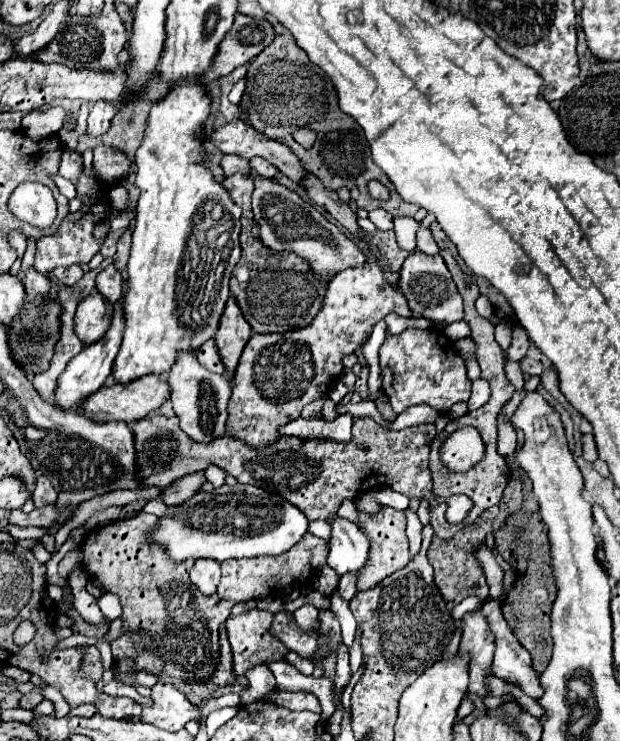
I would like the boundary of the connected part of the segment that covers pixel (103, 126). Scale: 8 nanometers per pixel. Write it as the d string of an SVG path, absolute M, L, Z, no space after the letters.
M97 101L93 103L91 107L91 113L89 113L89 137L103 137L109 129L109 123L111 119L115 117L117 109L115 109L115 103L111 101Z

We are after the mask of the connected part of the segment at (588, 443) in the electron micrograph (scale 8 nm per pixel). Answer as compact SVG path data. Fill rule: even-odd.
M583 435L583 457L593 463L597 459L597 447L595 447L595 439L593 435Z

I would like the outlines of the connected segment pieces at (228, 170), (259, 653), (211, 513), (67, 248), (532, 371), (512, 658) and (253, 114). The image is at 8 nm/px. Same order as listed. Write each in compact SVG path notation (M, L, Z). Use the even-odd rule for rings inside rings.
M224 154L220 166L224 170L225 176L231 176L235 173L241 173L250 176L249 160L243 159L238 155Z
M251 609L245 615L227 619L237 677L245 677L245 673L255 665L273 663L285 657L287 647L269 631L271 625L273 613L261 609Z
M221 485L217 489L201 489L197 491L191 501L183 501L181 505L169 505L167 517L159 517L159 523L147 533L147 539L153 545L159 545L165 549L165 553L173 561L185 561L185 559L239 559L239 557L259 557L259 555L281 555L289 551L307 531L307 517L289 501L275 493L267 493L265 489L259 489L255 485Z
M81 175L79 183L77 183L77 197L83 199L83 207L77 211L77 213L69 213L57 235L53 237L41 237L37 241L37 253L35 253L35 269L43 275L47 275L51 269L63 265L63 267L69 267L69 265L75 265L75 263L89 263L91 257L99 251L101 243L97 243L93 239L93 227L95 223L103 221L105 219L105 213L109 209L109 195L107 195L107 183L95 179L95 175L89 179L85 175Z
M523 357L523 359L519 361L519 365L521 365L521 371L523 371L525 375L541 375L541 371L543 371L541 361L535 361L535 359L529 359L529 357Z
M485 603L483 615L489 623L491 633L495 635L495 657L491 665L491 673L517 683L529 697L539 699L543 695L543 689L539 685L539 679L535 677L535 671L531 669L531 655L527 649L521 647L521 643L511 633L509 625L501 613L501 603Z
M291 33L277 35L267 49L263 49L249 65L247 65L247 87L243 93L243 99L239 103L241 111L247 113L247 121L263 135L267 135L273 141L279 141L287 145L301 161L303 169L313 175L331 191L339 191L341 187L347 187L351 191L351 199L359 209L373 211L377 207L377 201L373 205L373 199L367 195L367 181L379 179L389 191L391 199L381 203L385 211L389 211L393 217L413 217L417 213L417 205L405 203L387 175L373 163L371 159L371 147L365 139L363 129L355 123L353 117L345 115L339 109L337 103L337 91L333 87L331 77L309 61L309 57L295 45L295 39ZM297 129L313 129L317 133L317 141L311 149L305 149L293 139L293 133Z

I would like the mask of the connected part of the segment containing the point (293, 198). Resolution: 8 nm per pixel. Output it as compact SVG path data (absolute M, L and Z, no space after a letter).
M253 175L255 179L255 191L253 191L253 213L255 221L261 225L261 241L273 251L293 251L299 257L303 257L311 269L325 277L333 279L339 271L349 267L361 267L367 263L365 253L357 247L349 235L345 235L337 225L327 221L317 207L303 201L295 191L283 187L281 183L263 177Z

